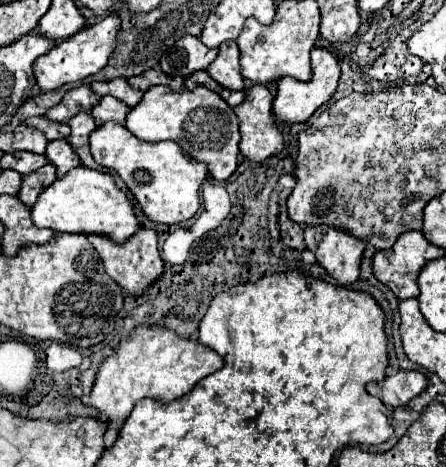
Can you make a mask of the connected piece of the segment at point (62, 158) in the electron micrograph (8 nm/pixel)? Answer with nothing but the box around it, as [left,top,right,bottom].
[46,140,80,178]

